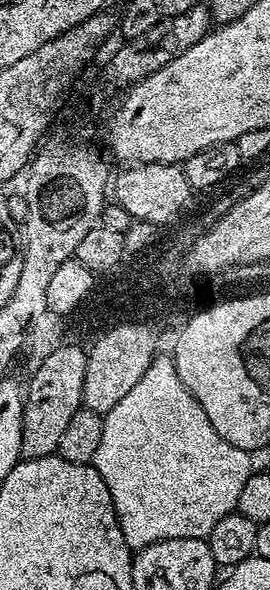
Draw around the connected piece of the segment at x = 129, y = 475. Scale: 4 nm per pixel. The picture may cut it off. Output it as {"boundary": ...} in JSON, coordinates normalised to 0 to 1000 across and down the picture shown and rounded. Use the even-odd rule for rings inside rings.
{"boundary":[[[581,603],[567,607],[556,624],[541,624],[526,644],[511,644],[511,651],[496,651],[496,658],[481,658],[481,664],[467,664],[467,671],[452,671],[452,678],[437,678],[437,685],[422,685],[422,692],[407,692],[407,698],[381,703],[381,712],[378,753],[363,753],[363,766],[348,766],[337,788],[356,792],[407,834],[415,858],[430,863],[430,878],[444,883],[459,914],[493,934],[526,932],[556,922],[633,912],[767,914],[770,903],[793,895],[793,888],[807,888],[807,881],[822,881],[822,875],[856,871],[874,864],[881,841],[896,841],[896,827],[919,808],[941,800],[937,771],[896,759],[867,759],[867,753],[822,746],[822,739],[807,739],[807,732],[793,732],[793,719],[778,719],[778,712],[763,705],[763,698],[748,698],[733,678],[674,651],[652,629],[652,615],[633,605]]]}

